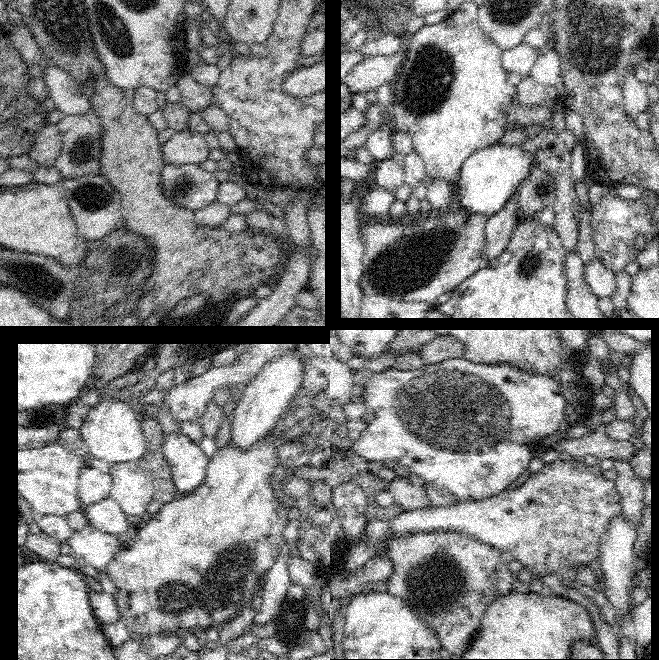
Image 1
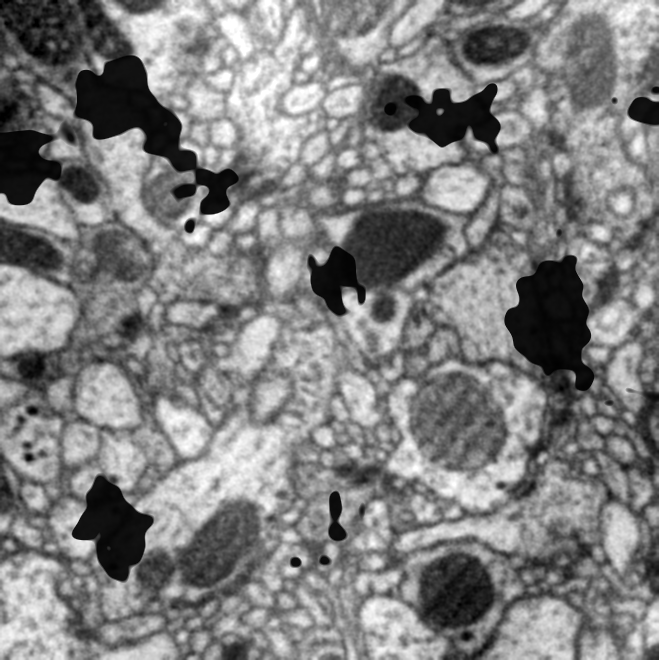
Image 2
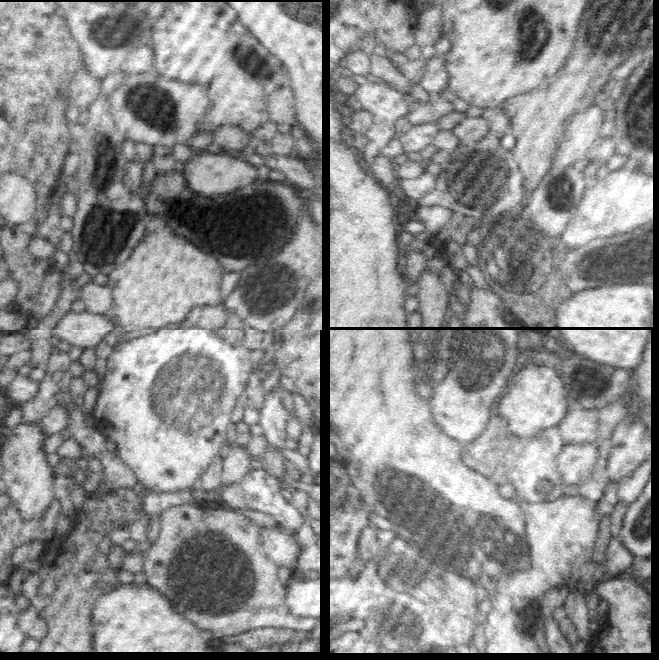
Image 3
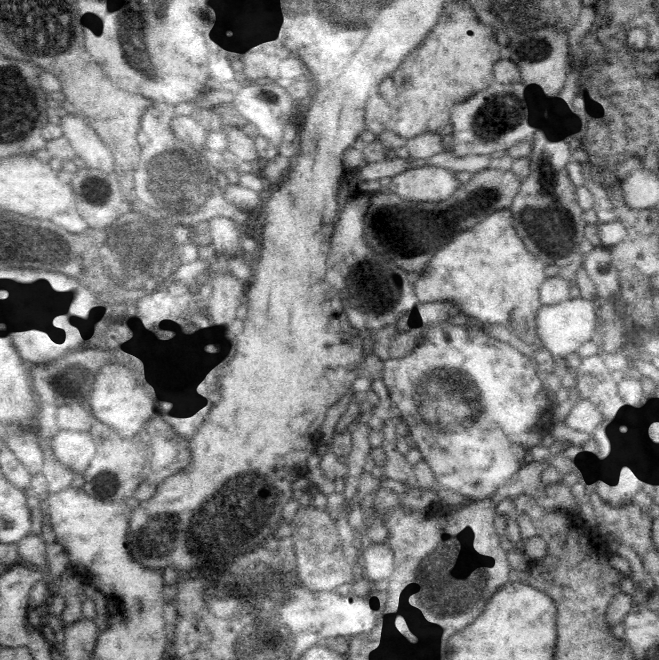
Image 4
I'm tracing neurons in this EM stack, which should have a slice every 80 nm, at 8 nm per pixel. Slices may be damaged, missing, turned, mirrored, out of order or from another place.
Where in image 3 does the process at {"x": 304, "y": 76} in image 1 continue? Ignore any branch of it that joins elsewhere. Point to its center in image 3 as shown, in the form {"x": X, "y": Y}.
{"x": 385, "y": 104}

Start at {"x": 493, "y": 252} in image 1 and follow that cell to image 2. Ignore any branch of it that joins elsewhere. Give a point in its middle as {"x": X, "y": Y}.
{"x": 476, "y": 234}

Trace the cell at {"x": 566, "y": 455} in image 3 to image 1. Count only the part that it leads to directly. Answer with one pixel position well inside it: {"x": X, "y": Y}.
{"x": 109, "y": 517}

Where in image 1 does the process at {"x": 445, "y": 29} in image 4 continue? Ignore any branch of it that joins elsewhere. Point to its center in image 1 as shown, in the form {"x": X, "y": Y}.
{"x": 453, "y": 88}

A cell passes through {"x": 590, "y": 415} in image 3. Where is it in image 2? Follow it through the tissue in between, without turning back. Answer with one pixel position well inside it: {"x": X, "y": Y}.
{"x": 82, "y": 439}

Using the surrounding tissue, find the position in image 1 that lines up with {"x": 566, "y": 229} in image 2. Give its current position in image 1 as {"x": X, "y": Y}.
{"x": 590, "y": 190}

